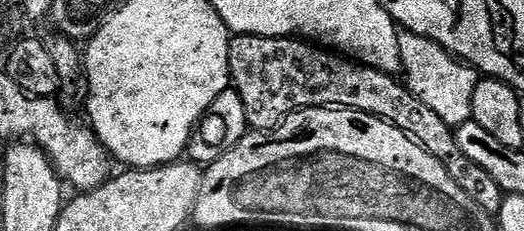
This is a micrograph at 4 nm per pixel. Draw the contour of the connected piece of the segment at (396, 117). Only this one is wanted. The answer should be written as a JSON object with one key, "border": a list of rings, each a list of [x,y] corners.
{"border":[[[237,34],[230,44],[230,86],[242,96],[242,104],[246,104],[246,120],[256,132],[272,130],[297,110],[311,106],[331,106],[378,116],[406,132],[426,148],[430,156],[437,158],[446,172],[450,172],[454,184],[465,190],[474,204],[481,206],[487,214],[499,215],[506,197],[504,190],[498,188],[490,172],[478,168],[478,164],[462,152],[453,126],[422,104],[422,100],[418,100],[399,77],[361,66],[343,53],[295,36],[263,38]]]}

